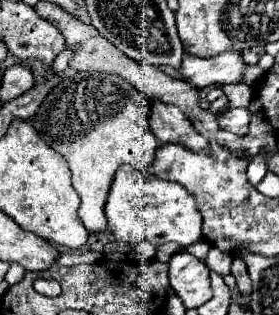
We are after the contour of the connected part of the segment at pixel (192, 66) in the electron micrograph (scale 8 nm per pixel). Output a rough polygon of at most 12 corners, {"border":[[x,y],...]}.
{"border":[[238,51],[210,59],[185,53],[179,70],[201,89],[240,83],[248,65]]}

